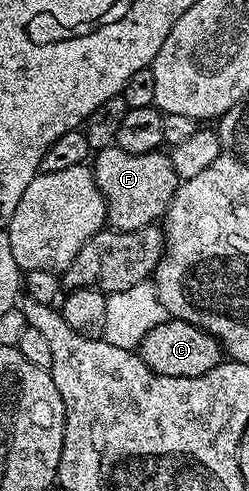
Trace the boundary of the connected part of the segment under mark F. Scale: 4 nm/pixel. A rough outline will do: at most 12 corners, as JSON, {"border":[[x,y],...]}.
{"border":[[113,143],[90,168],[107,224],[156,225],[181,180],[167,152]]}

